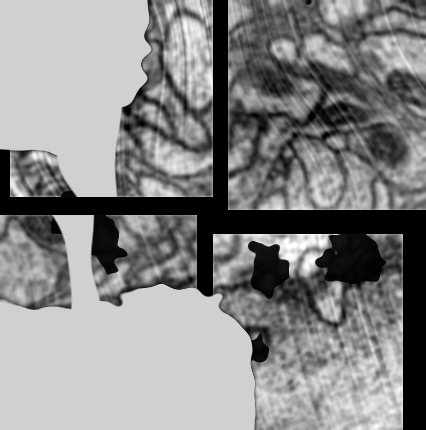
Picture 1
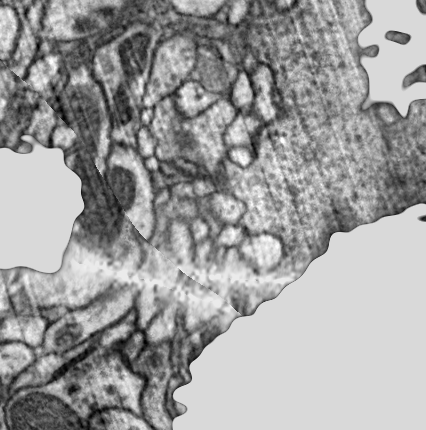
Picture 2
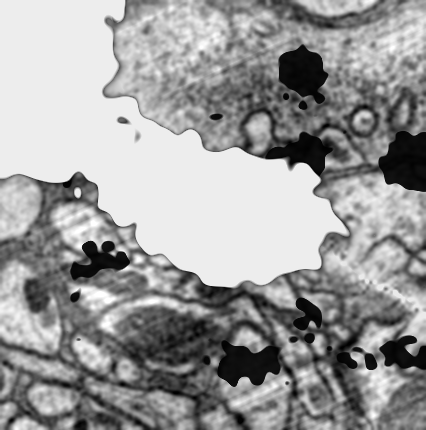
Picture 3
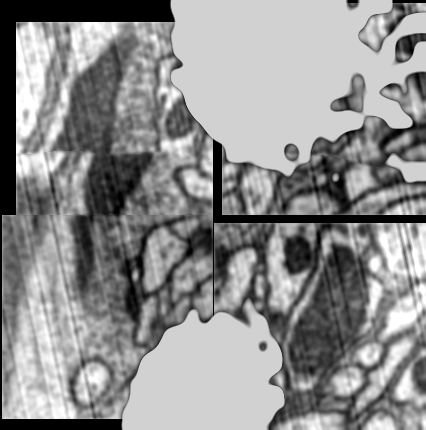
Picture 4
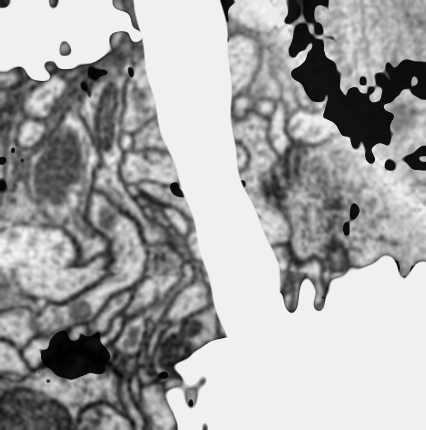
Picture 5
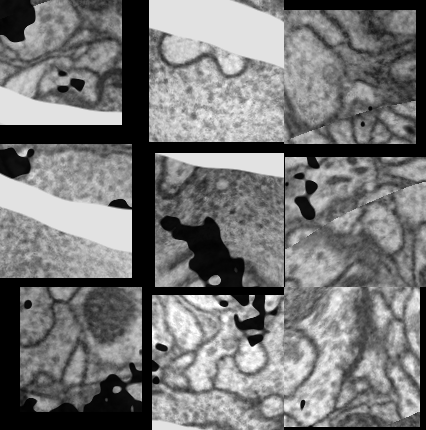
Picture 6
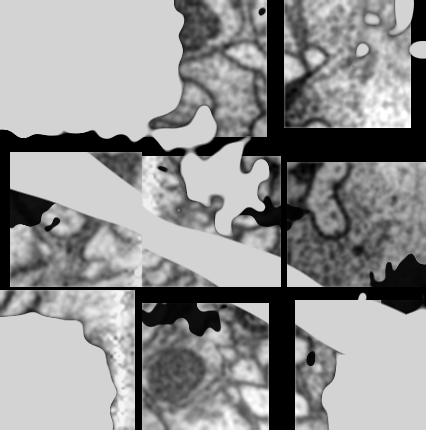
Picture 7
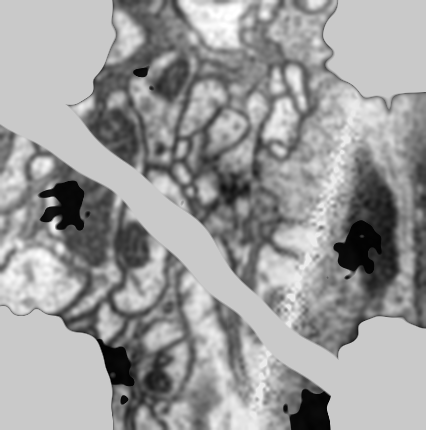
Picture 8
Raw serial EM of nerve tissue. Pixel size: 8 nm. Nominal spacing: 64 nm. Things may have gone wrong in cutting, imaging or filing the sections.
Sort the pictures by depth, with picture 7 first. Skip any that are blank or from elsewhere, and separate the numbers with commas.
7, 6, 1, 5, 3, 2, 8, 4

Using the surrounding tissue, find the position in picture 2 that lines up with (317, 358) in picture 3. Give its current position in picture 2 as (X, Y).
(108, 330)

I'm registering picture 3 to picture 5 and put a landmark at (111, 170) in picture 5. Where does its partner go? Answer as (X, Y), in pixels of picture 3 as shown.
(164, 277)

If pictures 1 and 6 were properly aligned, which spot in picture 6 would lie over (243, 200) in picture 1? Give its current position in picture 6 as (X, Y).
(232, 336)

